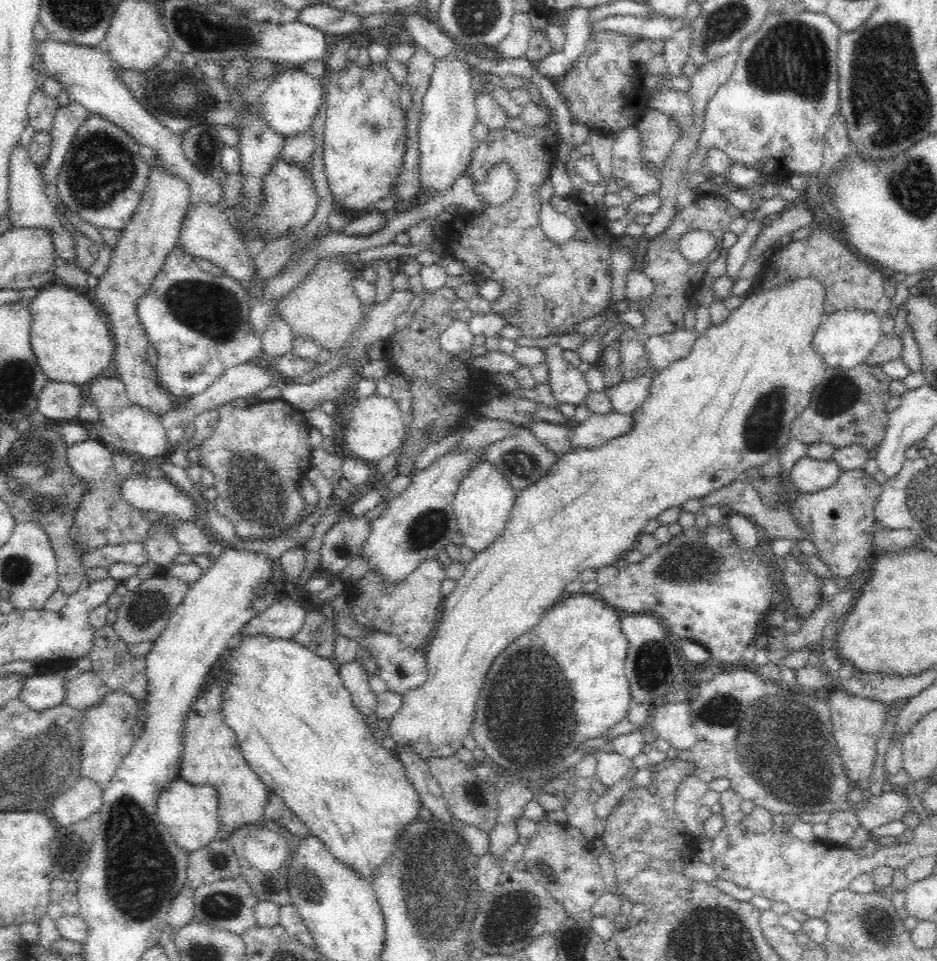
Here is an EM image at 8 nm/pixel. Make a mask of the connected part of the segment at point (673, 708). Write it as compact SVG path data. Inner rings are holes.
M663 702L651 711L649 723L657 735L666 739L678 752L694 747L695 730L688 702Z

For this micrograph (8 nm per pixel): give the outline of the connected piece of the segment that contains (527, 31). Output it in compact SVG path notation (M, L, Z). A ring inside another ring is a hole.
M515 12L509 34L498 48L502 60L518 59L526 55L533 29L527 13Z

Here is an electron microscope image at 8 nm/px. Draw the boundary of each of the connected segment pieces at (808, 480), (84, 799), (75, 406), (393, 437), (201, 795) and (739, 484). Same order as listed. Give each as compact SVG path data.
M806 455L796 462L796 466L787 475L787 483L800 494L814 494L833 486L840 472L838 464L833 459L828 462L817 462Z
M79 778L72 788L56 797L50 805L50 818L57 829L86 820L101 809L103 790L92 779Z
M48 381L38 400L40 414L57 423L78 418L83 405L82 390L68 383Z
M376 394L362 397L355 403L351 416L341 428L340 442L354 458L374 469L387 456L400 454L407 436L407 423L408 420L392 397L380 397Z
M178 778L160 794L156 804L156 814L164 823L173 841L188 854L208 846L219 838L218 793L210 785L194 786Z
M747 480L736 481L736 484L728 488L722 488L714 494L708 494L708 496L702 498L703 507L718 506L723 511L733 510L739 512L740 515L748 517L748 519L754 521L758 527L763 528L772 540L788 538L794 541L805 539L805 532L803 528L797 524L790 515L788 506L781 506L776 503L774 507L768 506L766 500L762 499L762 495L758 493L758 490L754 489L753 484L750 484Z

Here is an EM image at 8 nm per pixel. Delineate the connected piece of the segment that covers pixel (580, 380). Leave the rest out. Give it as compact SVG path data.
M550 345L544 351L544 365L548 368L548 380L554 398L560 404L579 406L584 404L590 394L590 387L583 375L574 365L562 356L563 348Z

